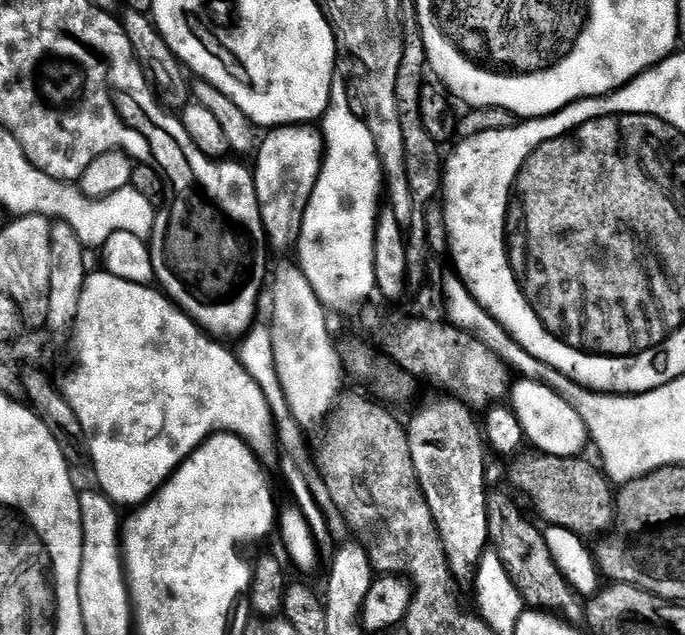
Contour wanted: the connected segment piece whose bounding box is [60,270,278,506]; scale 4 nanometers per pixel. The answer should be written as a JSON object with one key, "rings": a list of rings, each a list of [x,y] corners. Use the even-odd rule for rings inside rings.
{"rings":[[[105,270],[89,271],[82,286],[81,298],[78,300],[76,321],[70,328],[72,334],[72,356],[76,359],[76,365],[68,372],[68,377],[60,384],[60,392],[68,403],[70,411],[76,415],[75,423],[79,425],[83,439],[96,444],[96,480],[99,491],[103,492],[113,504],[123,506],[132,504],[139,506],[163,486],[172,473],[180,467],[180,464],[196,448],[199,448],[209,436],[216,432],[233,432],[241,436],[252,449],[260,463],[271,466],[276,460],[278,451],[276,424],[272,420],[270,406],[267,405],[266,396],[258,386],[258,382],[247,373],[240,363],[235,351],[223,348],[219,339],[213,338],[205,332],[188,313],[172,303],[171,299],[159,287],[146,284],[134,284],[123,281],[122,278],[114,277]]]}

